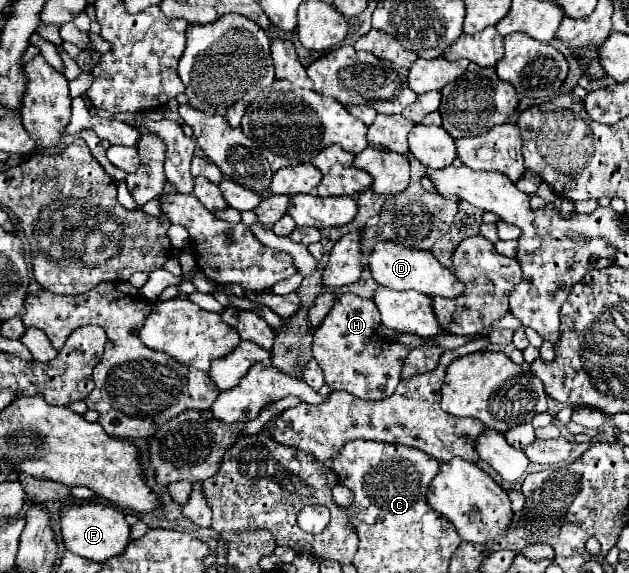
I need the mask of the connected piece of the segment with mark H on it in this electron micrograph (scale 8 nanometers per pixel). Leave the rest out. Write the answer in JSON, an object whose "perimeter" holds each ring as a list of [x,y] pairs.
{"perimeter":[[[354,293],[338,295],[312,341],[312,355],[322,367],[324,381],[332,391],[346,391],[366,401],[380,401],[396,391],[404,359],[412,347],[380,337],[378,325],[380,313],[372,299],[362,299]]]}

